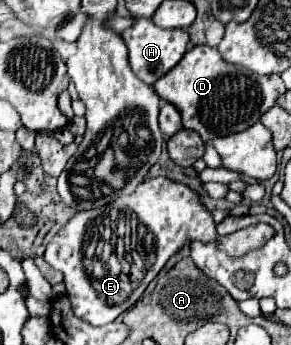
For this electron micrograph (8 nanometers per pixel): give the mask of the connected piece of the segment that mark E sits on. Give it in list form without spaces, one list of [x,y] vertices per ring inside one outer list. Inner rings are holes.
[[[154,177],[138,185],[132,195],[118,197],[102,209],[76,213],[46,245],[44,259],[64,273],[66,293],[74,315],[92,325],[106,325],[140,299],[166,261],[186,243],[216,243],[220,251],[240,259],[262,247],[274,233],[274,227],[256,223],[230,235],[218,235],[212,213],[192,187],[168,177]]]

